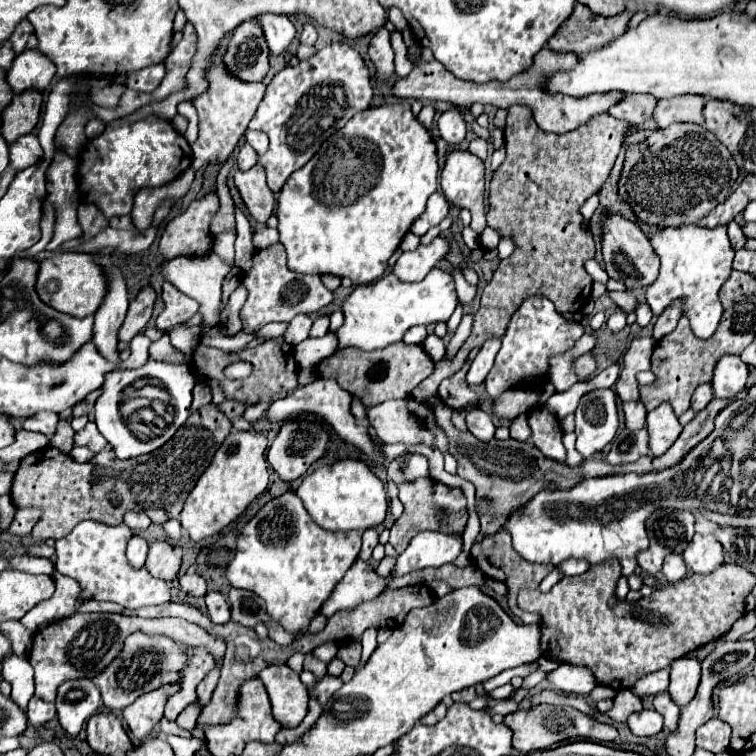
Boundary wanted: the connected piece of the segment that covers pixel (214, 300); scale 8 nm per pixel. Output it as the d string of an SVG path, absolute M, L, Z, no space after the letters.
M209 252L207 256L201 258L187 258L187 256L177 256L165 264L159 266L161 276L165 280L169 280L173 286L177 286L181 292L185 292L187 296L195 298L201 304L201 314L203 314L203 326L207 324L215 324L219 322L219 304L221 304L221 282L225 280L225 276L231 272L233 266L229 266L227 262L223 262L215 252Z

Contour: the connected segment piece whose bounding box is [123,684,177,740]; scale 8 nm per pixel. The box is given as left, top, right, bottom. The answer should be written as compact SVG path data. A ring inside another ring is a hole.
M165 684L153 692L139 696L131 706L123 710L123 718L137 740L143 740L151 734L153 726L163 718L163 708L169 696L177 692L177 684Z

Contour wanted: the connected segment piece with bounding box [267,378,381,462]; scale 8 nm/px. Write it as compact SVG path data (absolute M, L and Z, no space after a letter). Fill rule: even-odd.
M319 378L319 380L315 380L315 382L311 382L311 384L303 386L303 388L297 388L297 390L291 392L287 398L273 402L271 408L269 408L269 412L267 412L267 418L269 418L271 422L281 422L281 420L285 420L285 418L295 418L297 412L317 414L317 416L321 416L347 444L357 446L359 450L363 450L365 454L369 454L373 460L381 462L379 450L377 450L377 446L373 444L373 440L369 438L367 428L361 428L361 426L355 424L355 418L353 418L353 414L349 412L349 404L351 404L351 394L345 392L333 378Z

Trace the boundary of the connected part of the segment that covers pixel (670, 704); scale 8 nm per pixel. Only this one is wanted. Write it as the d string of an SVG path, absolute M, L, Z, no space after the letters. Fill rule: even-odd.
M661 692L653 698L653 706L655 710L665 718L665 728L673 730L677 728L677 720L679 720L679 706L671 700L669 692Z

